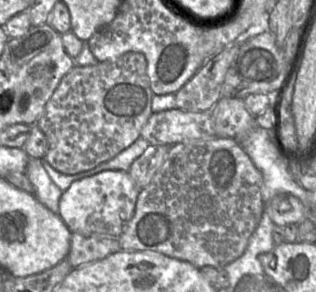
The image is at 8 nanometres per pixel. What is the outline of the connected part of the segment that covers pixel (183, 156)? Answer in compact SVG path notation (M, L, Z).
M215 137L211 139L194 139L182 141L170 146L167 157L161 168L154 175L151 182L140 190L135 212L132 219L124 226L118 237L119 245L123 251L157 252L170 258L185 261L200 269L205 266L218 270L238 259L245 252L248 240L257 228L264 212L262 200L263 175L255 166L251 158L234 138Z

